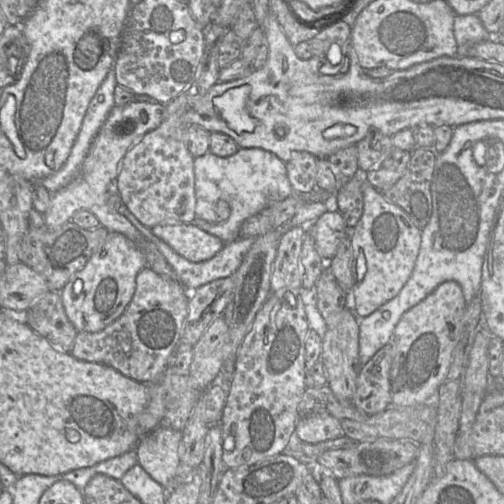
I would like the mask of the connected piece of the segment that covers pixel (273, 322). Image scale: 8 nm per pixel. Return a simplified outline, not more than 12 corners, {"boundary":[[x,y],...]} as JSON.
{"boundary":[[270,293],[220,420],[229,469],[282,454],[306,390],[307,317]]}

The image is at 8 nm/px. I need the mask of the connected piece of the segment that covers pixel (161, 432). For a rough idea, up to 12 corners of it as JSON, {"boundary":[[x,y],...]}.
{"boundary":[[164,425],[141,437],[138,463],[164,488],[180,464],[182,432]]}

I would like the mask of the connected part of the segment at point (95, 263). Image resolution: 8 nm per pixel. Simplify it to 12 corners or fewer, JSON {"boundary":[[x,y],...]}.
{"boundary":[[121,233],[59,293],[77,332],[114,323],[131,302],[144,253]]}

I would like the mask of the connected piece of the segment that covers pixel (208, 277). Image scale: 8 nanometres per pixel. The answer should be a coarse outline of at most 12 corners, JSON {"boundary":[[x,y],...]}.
{"boundary":[[123,203],[119,213],[152,241],[189,291],[233,275],[255,238],[225,243],[191,262],[145,227]]}

